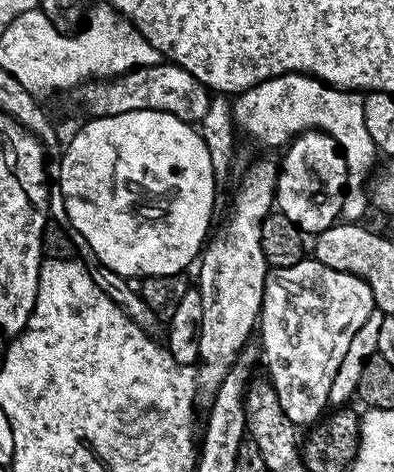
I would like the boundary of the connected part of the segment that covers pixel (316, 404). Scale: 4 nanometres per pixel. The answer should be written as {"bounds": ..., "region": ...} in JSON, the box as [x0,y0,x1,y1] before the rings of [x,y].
{"bounds":[259,257,374,425],"region":[[[306,257],[290,267],[274,267],[269,272],[263,293],[259,335],[261,331],[261,351],[265,354],[267,378],[272,383],[283,413],[293,423],[312,425],[322,418],[329,407],[331,381],[351,345],[355,333],[359,333],[363,321],[374,311],[371,285],[358,275],[343,273],[339,269],[327,269],[319,260]]]}

